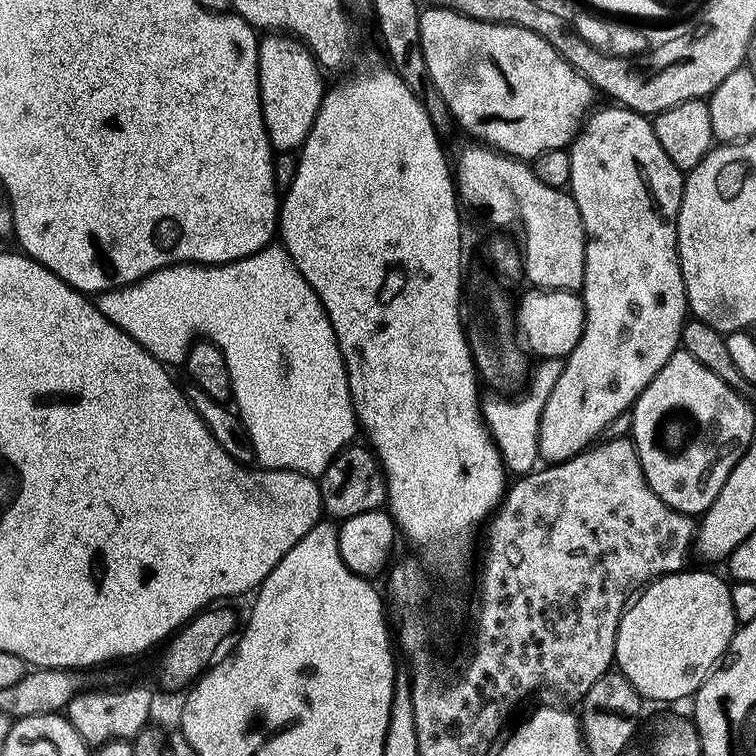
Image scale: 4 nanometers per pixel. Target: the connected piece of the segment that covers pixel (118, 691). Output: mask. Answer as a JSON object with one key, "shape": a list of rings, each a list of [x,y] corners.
{"shape":[[[132,684],[129,688],[108,688],[105,692],[82,690],[66,709],[66,719],[89,746],[108,744],[112,740],[131,742],[142,729],[149,727],[151,716],[152,692],[140,684]]]}

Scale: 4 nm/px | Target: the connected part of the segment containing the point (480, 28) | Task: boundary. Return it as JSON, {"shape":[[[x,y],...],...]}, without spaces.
{"shape":[[[437,6],[425,7],[421,11],[420,36],[422,54],[433,86],[438,94],[442,94],[453,121],[461,124],[479,143],[506,156],[532,162],[546,152],[567,149],[593,107],[591,82],[582,78],[582,74],[578,74],[578,70],[574,70],[574,66],[570,66],[570,62],[566,62],[546,38],[538,38],[534,30],[466,18],[461,12]]]}

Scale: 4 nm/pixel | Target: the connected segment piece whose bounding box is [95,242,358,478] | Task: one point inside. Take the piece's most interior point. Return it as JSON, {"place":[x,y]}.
{"place":[290,387]}

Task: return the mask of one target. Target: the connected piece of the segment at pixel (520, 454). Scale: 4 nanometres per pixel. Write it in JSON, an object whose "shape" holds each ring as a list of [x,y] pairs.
{"shape":[[[544,358],[537,364],[540,365],[537,368],[535,365],[526,387],[519,394],[513,396],[492,394],[492,397],[489,400],[487,397],[482,404],[481,415],[484,417],[488,432],[504,460],[505,469],[511,475],[514,473],[514,476],[528,475],[535,469],[534,462],[539,459],[538,436],[541,414],[546,406],[546,398],[550,398],[550,390],[554,390],[554,382],[562,378],[564,369],[564,360],[560,358]]]}

